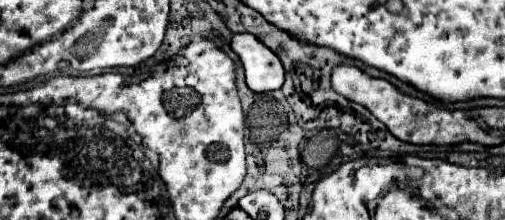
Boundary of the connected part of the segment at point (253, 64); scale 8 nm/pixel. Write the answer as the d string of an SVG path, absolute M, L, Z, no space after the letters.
M235 34L231 48L241 58L247 86L253 92L271 92L283 86L285 70L281 60L253 34Z

